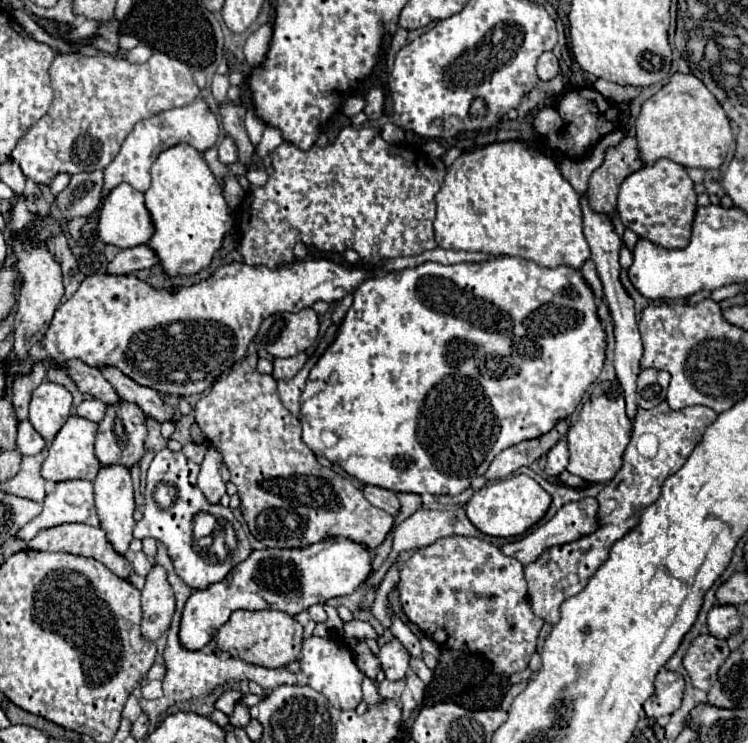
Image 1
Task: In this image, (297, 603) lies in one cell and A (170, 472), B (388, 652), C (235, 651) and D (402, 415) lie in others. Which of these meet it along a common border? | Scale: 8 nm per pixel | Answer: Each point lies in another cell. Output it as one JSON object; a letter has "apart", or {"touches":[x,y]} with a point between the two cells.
{"A":{"touches":[225,576]},"B":"apart","C":{"touches":[252,610]},"D":"apart"}

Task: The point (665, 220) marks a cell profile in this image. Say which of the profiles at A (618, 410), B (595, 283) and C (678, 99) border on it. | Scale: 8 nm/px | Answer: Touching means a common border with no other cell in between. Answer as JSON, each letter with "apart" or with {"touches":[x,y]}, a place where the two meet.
{"A":"apart","B":"apart","C":{"touches":[669,159]}}

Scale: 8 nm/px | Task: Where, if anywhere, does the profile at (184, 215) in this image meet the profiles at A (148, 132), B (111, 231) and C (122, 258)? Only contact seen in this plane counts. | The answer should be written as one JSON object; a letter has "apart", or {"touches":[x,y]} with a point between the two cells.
{"A":{"touches":[166,149]},"B":{"touches":[151,217]},"C":{"touches":[154,252]}}

